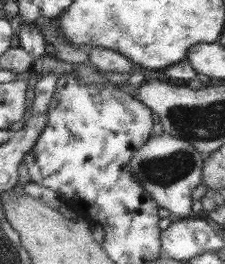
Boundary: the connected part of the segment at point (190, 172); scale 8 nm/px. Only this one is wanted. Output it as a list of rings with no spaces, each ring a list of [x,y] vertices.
[[[163,132],[150,136],[144,146],[134,151],[129,168],[141,188],[149,192],[149,196],[167,210],[172,219],[187,219],[187,214],[191,212],[189,194],[202,181],[201,162],[201,154],[195,152],[187,140],[179,140]]]

